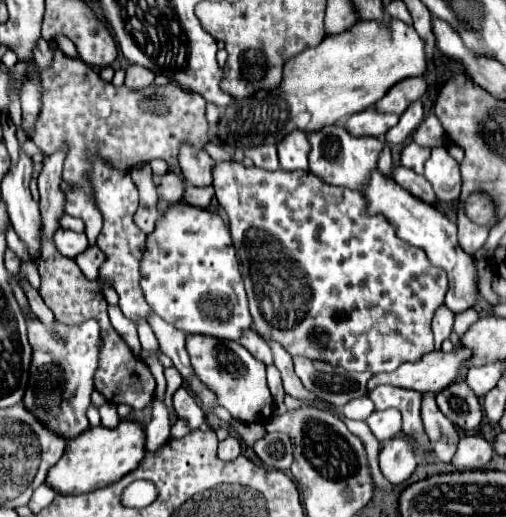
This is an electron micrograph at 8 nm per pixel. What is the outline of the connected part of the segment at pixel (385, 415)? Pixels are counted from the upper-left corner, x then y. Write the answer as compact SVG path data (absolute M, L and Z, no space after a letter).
M395 409L375 411L365 419L365 423L369 425L369 429L377 441L387 441L391 437L397 437L399 427L401 427L401 415Z

